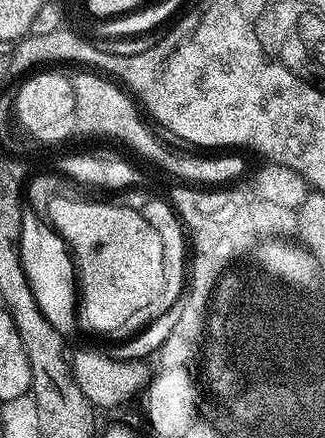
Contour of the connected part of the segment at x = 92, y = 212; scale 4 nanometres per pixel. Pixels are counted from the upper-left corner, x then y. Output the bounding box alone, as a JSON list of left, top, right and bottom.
[49,199,164,332]

